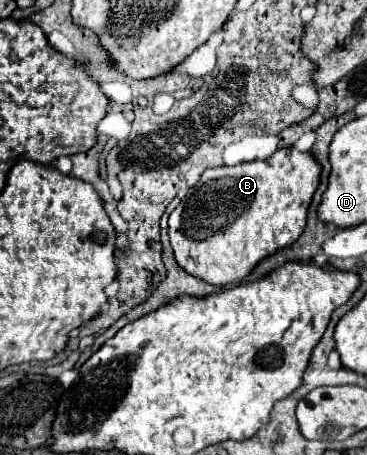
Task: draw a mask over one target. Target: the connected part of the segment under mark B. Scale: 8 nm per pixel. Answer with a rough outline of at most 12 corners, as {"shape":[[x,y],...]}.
{"shape":[[322,165],[206,169],[168,219],[178,265],[242,281],[302,235]]}

